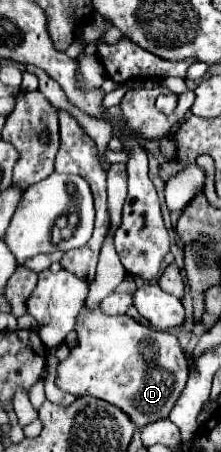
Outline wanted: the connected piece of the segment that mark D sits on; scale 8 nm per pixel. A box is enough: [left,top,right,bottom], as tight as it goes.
[55,305,189,429]

